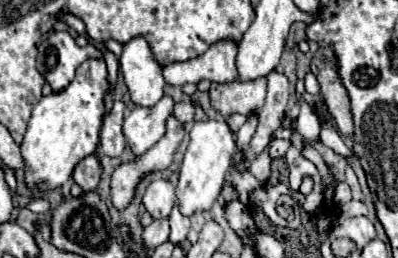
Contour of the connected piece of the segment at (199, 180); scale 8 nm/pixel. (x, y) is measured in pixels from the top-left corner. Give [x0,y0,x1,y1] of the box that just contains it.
[176,119,236,215]

